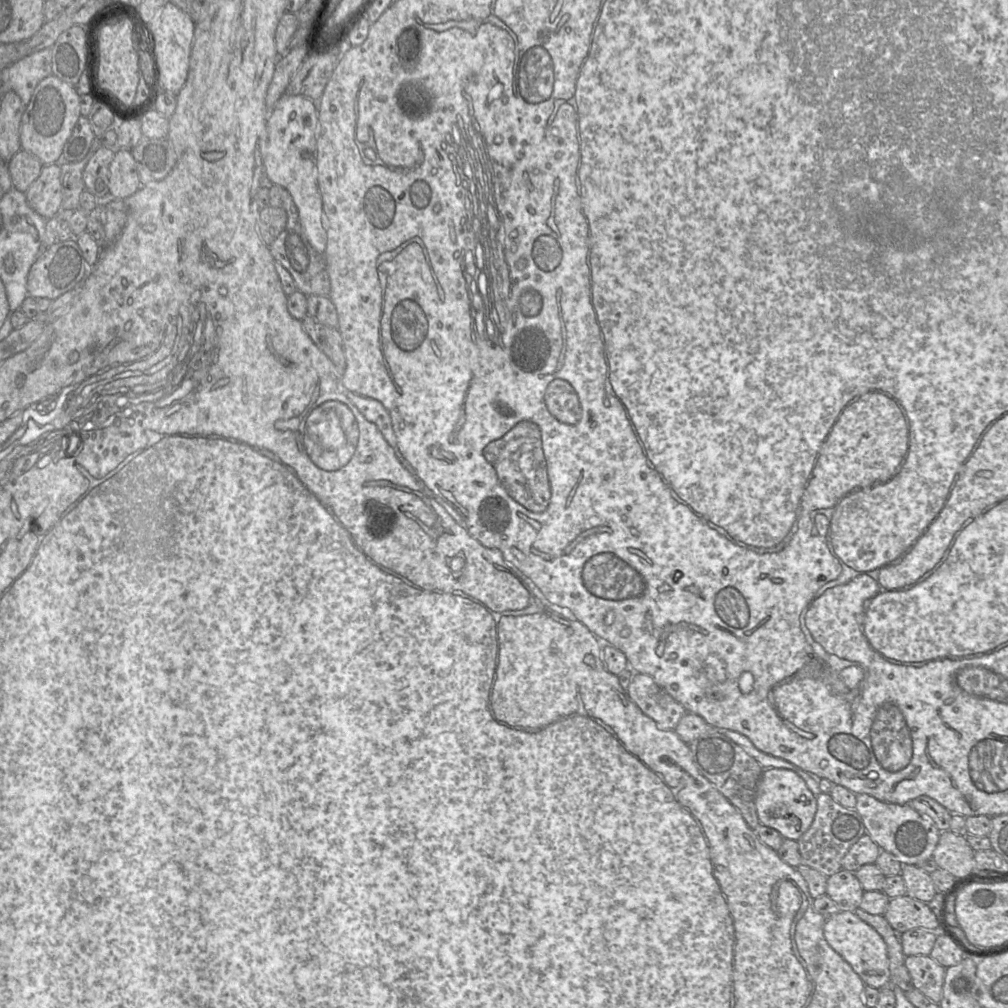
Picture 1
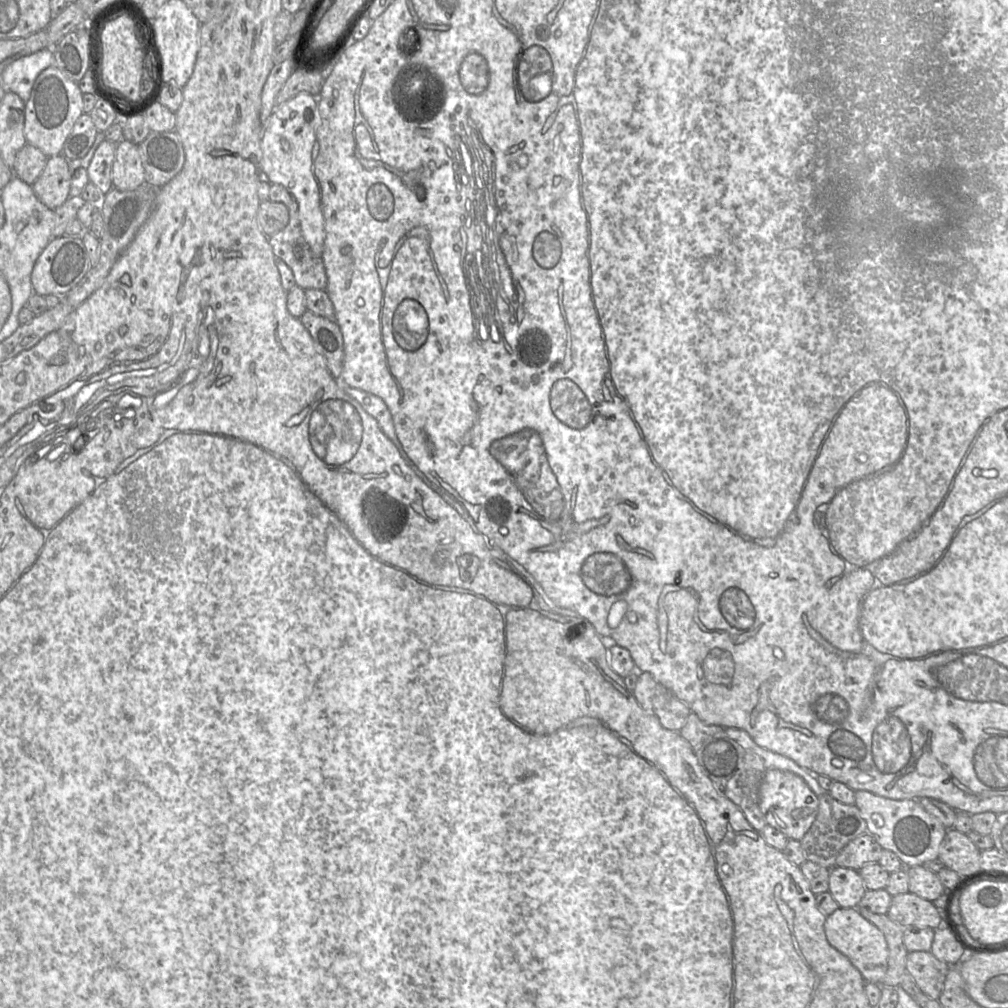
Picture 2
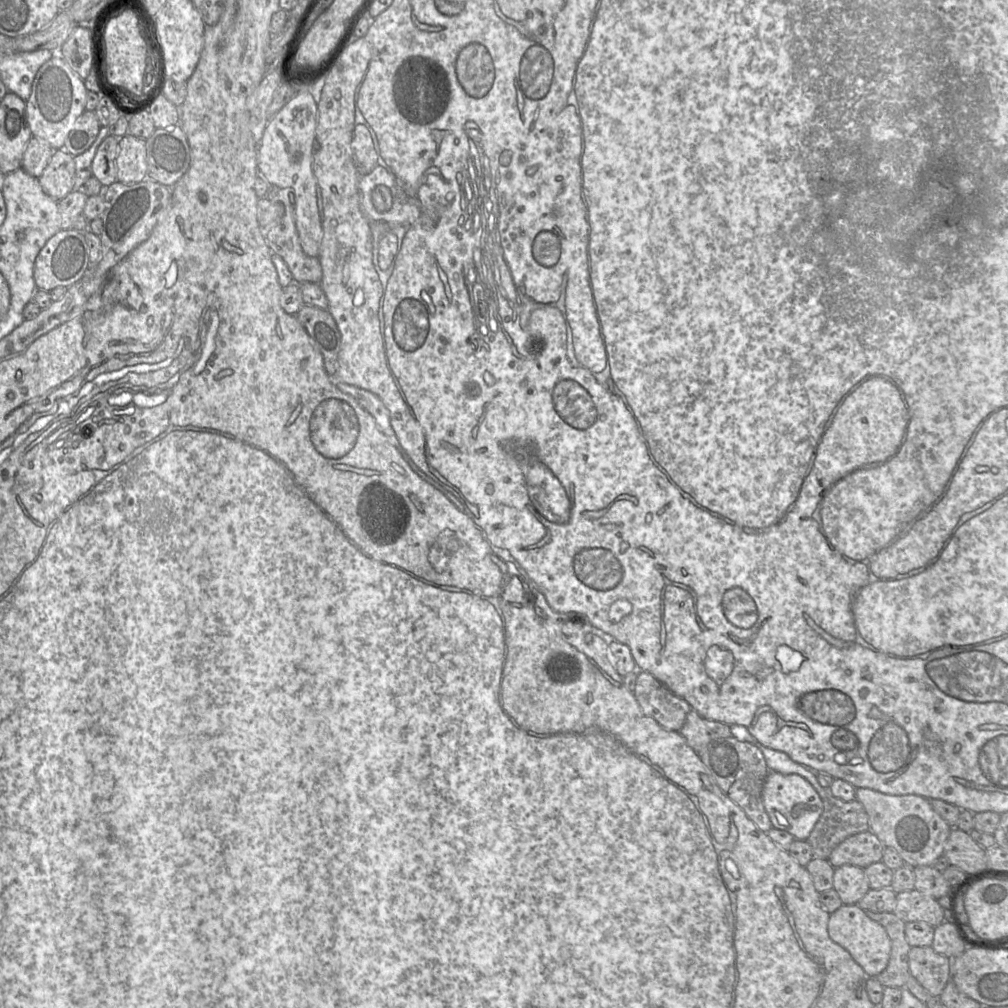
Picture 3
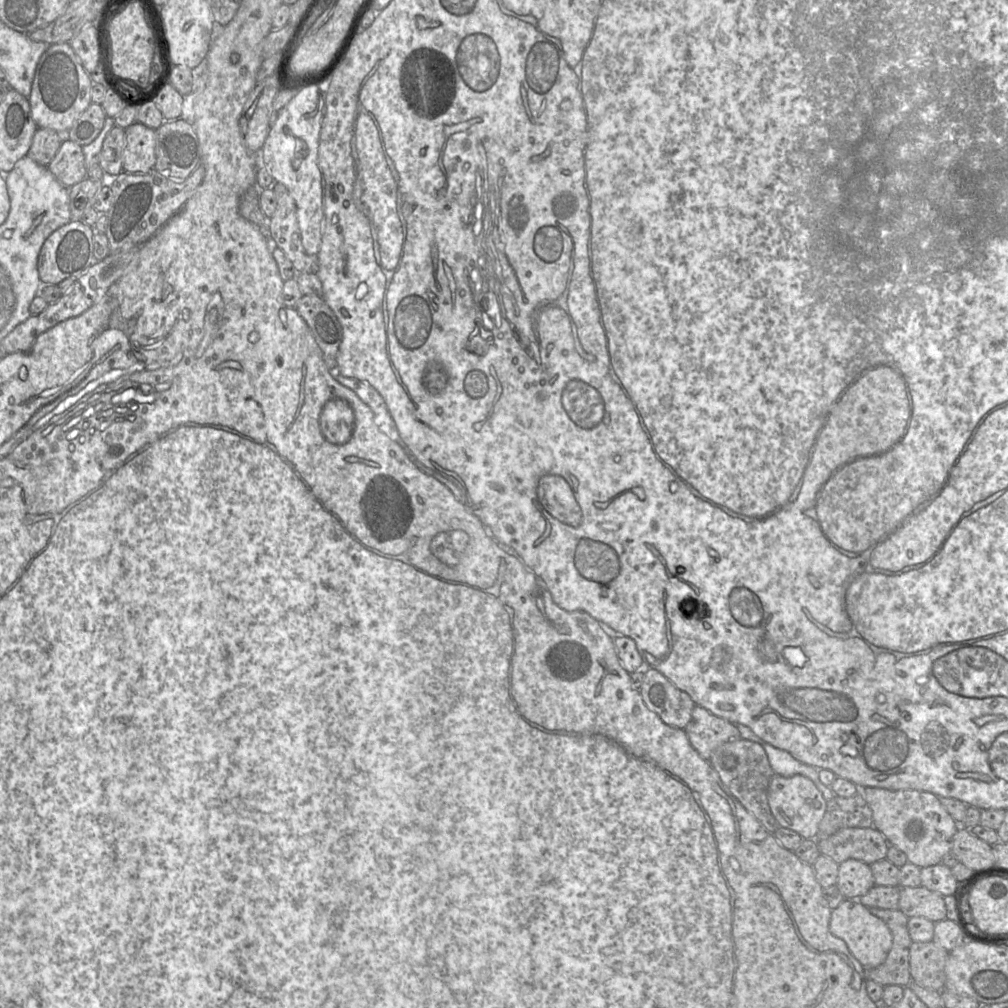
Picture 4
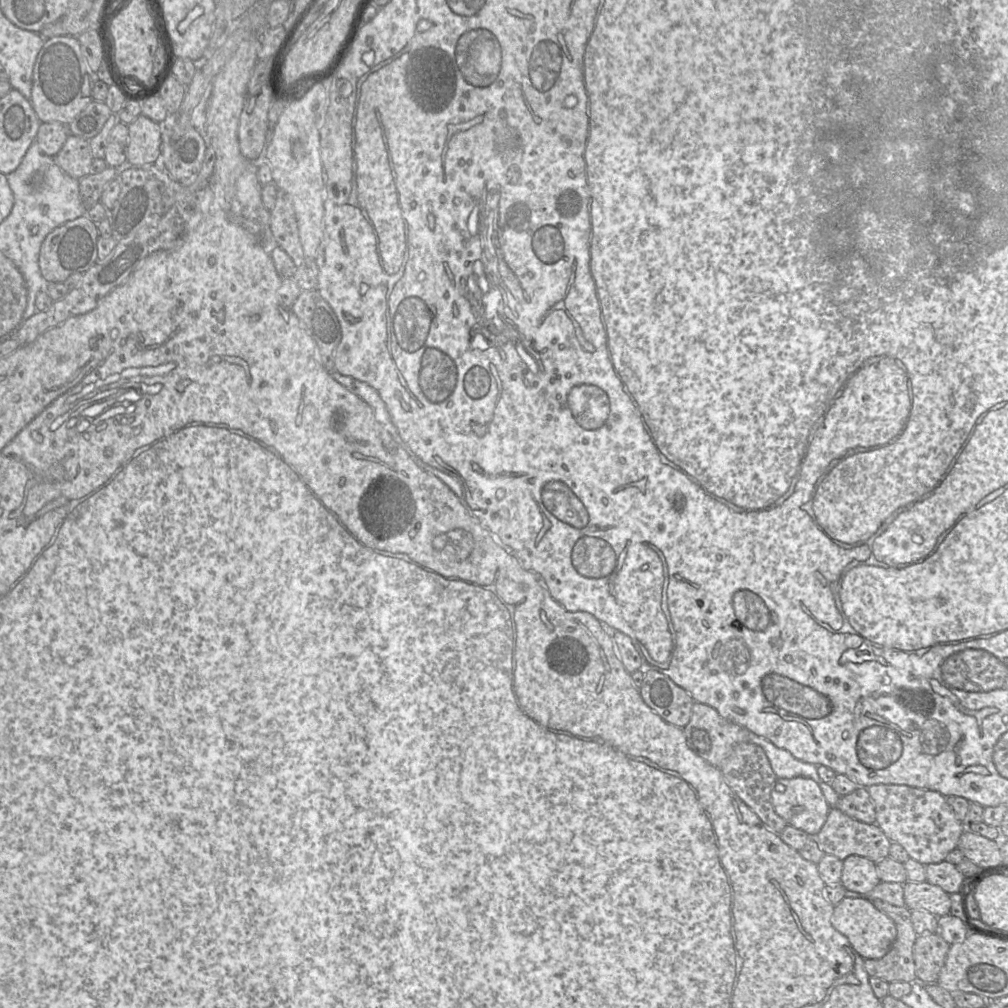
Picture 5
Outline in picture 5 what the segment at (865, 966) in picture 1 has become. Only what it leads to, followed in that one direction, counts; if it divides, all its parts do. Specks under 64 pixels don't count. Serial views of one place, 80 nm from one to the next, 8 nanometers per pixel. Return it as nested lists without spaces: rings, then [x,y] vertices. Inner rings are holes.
[[[868,896],[845,897],[835,905],[831,924],[863,960],[879,959],[886,955],[896,938],[896,926],[891,918],[877,910]]]

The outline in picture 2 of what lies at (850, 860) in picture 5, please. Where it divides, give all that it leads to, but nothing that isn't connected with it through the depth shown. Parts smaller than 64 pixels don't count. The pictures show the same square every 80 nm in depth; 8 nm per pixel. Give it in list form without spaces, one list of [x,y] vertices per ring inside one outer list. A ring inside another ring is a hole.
[[[845,867],[831,868],[829,892],[840,908],[858,908],[866,890],[859,871]]]

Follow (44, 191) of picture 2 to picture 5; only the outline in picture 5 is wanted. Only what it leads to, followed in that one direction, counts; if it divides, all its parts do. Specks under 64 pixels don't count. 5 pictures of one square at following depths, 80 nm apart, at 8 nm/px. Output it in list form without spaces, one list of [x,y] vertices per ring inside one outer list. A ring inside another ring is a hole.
[[[70,134],[53,158],[66,174],[77,180],[91,173],[93,156],[89,140],[79,136]]]

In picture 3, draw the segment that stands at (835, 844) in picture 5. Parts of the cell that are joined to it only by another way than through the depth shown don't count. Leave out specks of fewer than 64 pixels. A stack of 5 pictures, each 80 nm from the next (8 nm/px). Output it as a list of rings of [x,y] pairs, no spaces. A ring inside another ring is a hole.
[[[864,831],[842,841],[827,860],[834,868],[846,864],[866,868],[882,861],[884,848],[884,844],[872,831]]]

